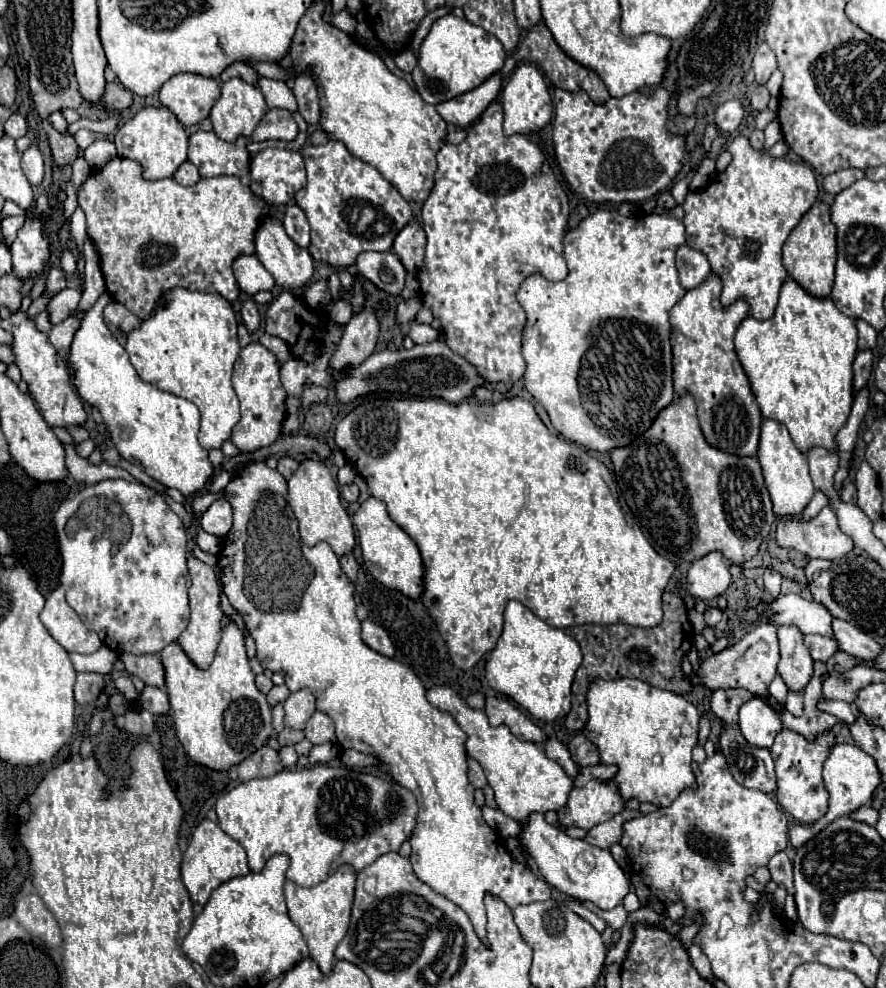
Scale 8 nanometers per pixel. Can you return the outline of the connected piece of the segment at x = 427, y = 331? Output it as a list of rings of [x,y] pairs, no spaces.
[[[412,322],[412,328],[410,328],[410,338],[416,342],[416,344],[426,344],[426,342],[432,342],[432,340],[444,340],[444,334],[438,332],[428,326],[428,324],[418,324],[418,322]]]

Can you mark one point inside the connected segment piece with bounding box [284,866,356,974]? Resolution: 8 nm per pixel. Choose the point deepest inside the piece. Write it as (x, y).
(322, 912)

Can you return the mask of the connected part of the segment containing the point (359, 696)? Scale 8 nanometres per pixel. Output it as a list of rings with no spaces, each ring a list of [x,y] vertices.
[[[254,462],[254,464],[248,464],[244,466],[230,482],[228,486],[224,488],[224,494],[226,494],[226,500],[232,504],[232,510],[234,510],[234,524],[232,524],[232,530],[224,536],[224,548],[220,550],[218,554],[218,578],[220,578],[220,586],[222,586],[222,592],[226,594],[226,598],[230,600],[230,604],[240,612],[240,616],[244,618],[246,622],[246,628],[250,630],[250,636],[256,640],[256,658],[260,660],[262,668],[268,668],[272,672],[280,672],[284,674],[284,680],[286,680],[286,686],[290,688],[290,692],[296,692],[296,690],[302,690],[302,688],[310,688],[314,698],[316,698],[316,710],[328,714],[334,724],[336,724],[336,740],[340,742],[340,746],[344,748],[354,748],[358,752],[366,752],[366,754],[374,754],[382,760],[382,768],[402,786],[406,786],[408,790],[412,790],[416,794],[416,800],[418,800],[418,824],[414,828],[414,834],[410,838],[410,844],[412,844],[412,856],[410,856],[410,862],[412,862],[412,868],[414,868],[414,874],[426,882],[430,888],[434,888],[438,894],[450,898],[454,904],[458,904],[466,914],[468,918],[472,920],[472,926],[476,930],[476,934],[484,940],[486,938],[486,908],[484,908],[484,894],[490,892],[498,898],[502,898],[512,910],[520,904],[530,904],[530,902],[536,902],[536,900],[550,900],[550,886],[540,880],[532,870],[528,870],[524,864],[518,864],[514,862],[514,858],[508,854],[506,846],[504,846],[504,840],[498,836],[496,830],[492,830],[484,820],[482,820],[482,812],[480,808],[474,804],[474,786],[468,782],[468,766],[466,766],[466,750],[464,750],[464,742],[466,742],[466,734],[460,730],[460,726],[456,724],[456,720],[452,718],[450,712],[442,712],[438,708],[434,708],[428,700],[426,700],[426,688],[422,686],[420,678],[404,664],[396,662],[394,658],[388,658],[384,654],[378,654],[374,652],[372,648],[368,648],[362,638],[360,638],[360,620],[356,618],[356,604],[354,604],[354,584],[346,578],[346,574],[342,574],[342,568],[338,564],[338,556],[332,552],[332,548],[326,544],[326,542],[318,542],[314,548],[308,548],[306,544],[302,544],[300,540],[300,534],[298,534],[298,528],[296,528],[296,520],[294,520],[294,514],[286,502],[286,494],[288,494],[288,486],[286,486],[286,480],[282,478],[282,474],[278,470],[272,470],[268,468],[264,462]]]

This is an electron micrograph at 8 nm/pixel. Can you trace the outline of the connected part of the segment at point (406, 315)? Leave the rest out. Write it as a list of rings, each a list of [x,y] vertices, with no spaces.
[[[408,298],[408,300],[400,300],[398,308],[396,308],[396,322],[404,324],[404,322],[412,322],[418,314],[418,310],[422,308],[420,298]]]

